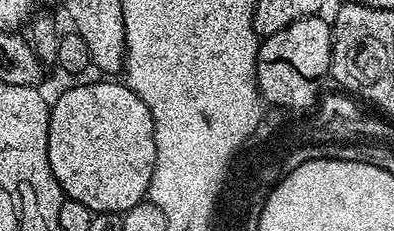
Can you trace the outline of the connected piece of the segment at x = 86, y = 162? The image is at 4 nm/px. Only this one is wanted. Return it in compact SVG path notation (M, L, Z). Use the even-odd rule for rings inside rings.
M97 79L90 85L65 89L49 106L47 159L62 194L75 203L83 203L92 213L124 214L146 200L151 175L155 171L157 148L151 111L135 91L117 79Z

